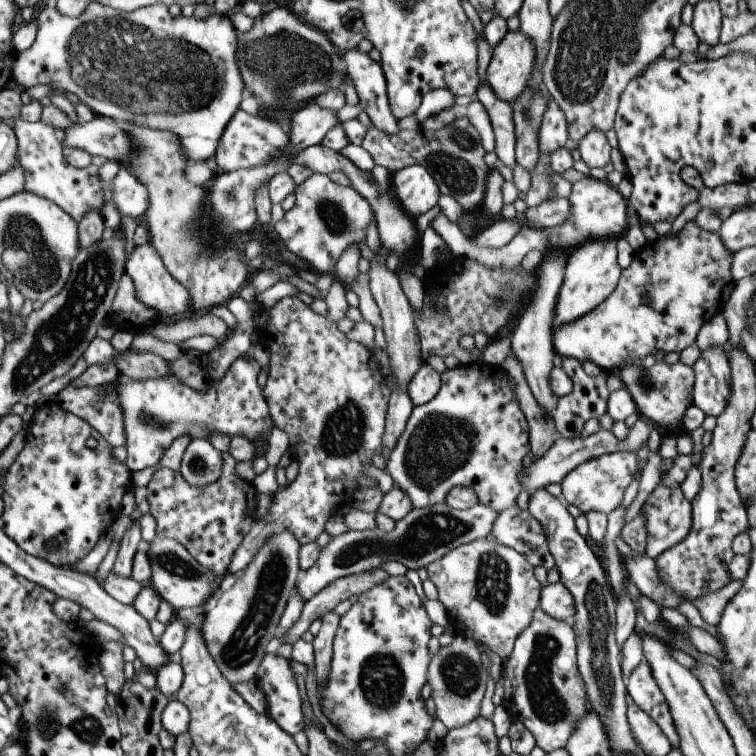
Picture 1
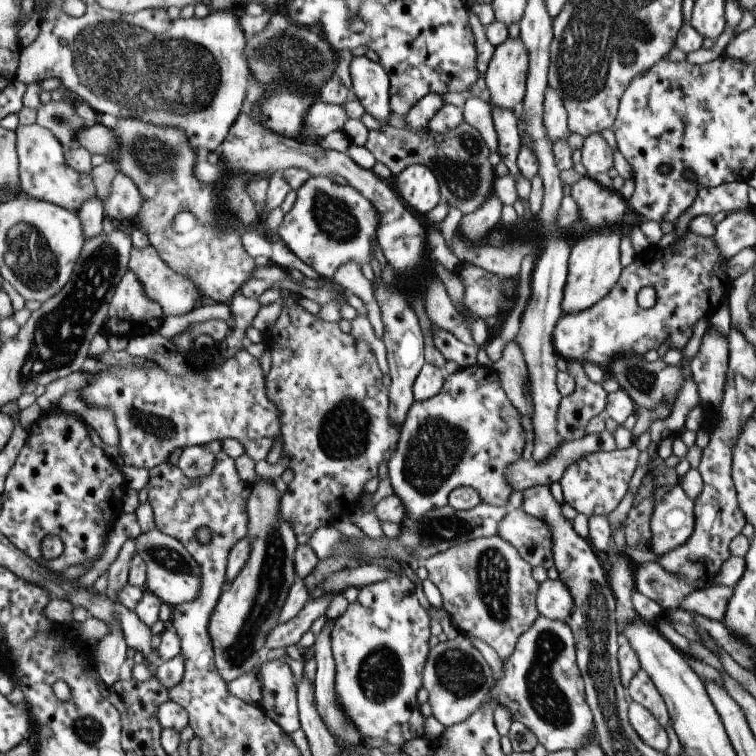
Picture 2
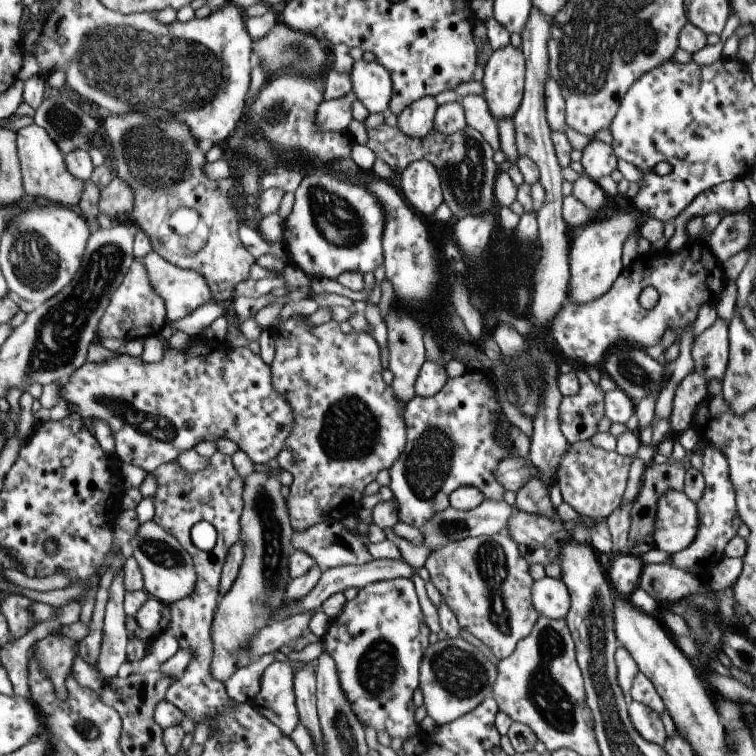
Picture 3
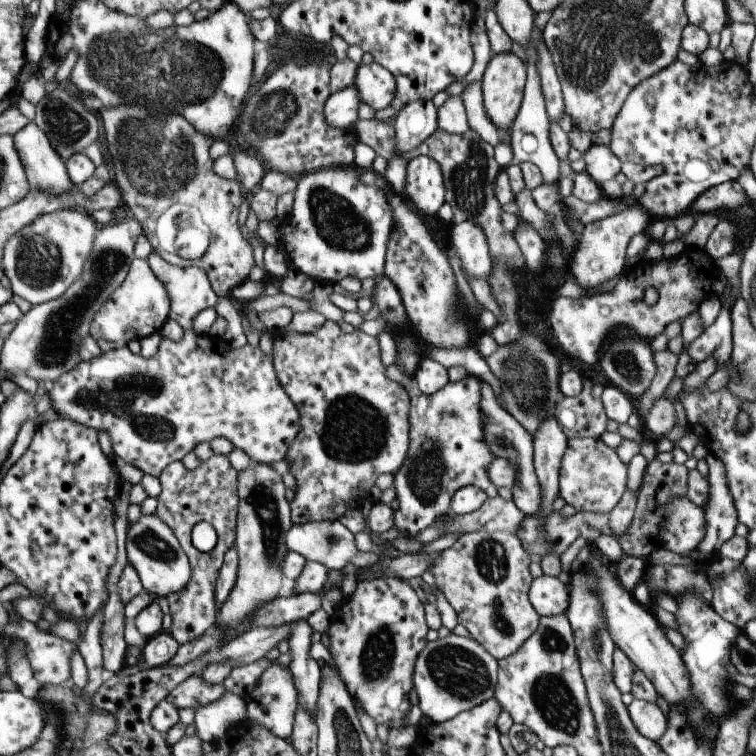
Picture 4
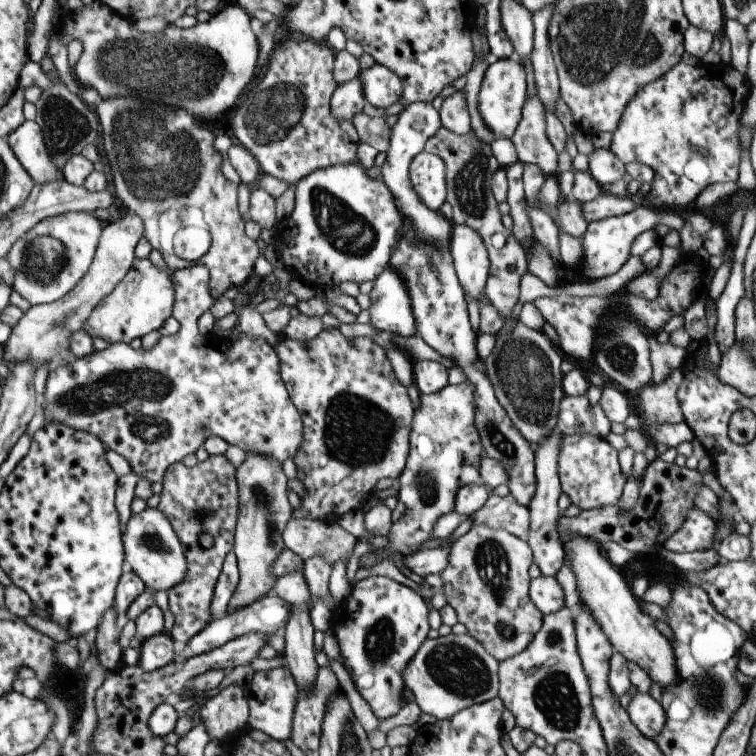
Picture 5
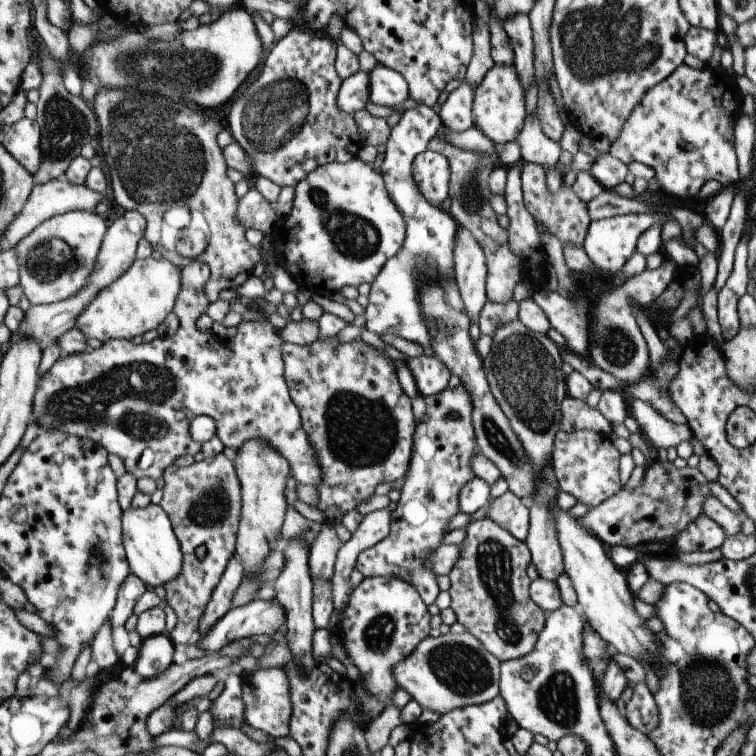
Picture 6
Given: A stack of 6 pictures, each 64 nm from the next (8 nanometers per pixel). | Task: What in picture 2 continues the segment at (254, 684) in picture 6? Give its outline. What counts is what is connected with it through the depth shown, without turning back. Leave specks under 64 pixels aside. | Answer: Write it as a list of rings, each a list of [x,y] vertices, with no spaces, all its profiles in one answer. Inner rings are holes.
[[[262,659],[258,665],[261,700],[257,702],[257,706],[267,718],[290,735],[300,728],[296,683],[293,683],[291,670],[282,659]]]

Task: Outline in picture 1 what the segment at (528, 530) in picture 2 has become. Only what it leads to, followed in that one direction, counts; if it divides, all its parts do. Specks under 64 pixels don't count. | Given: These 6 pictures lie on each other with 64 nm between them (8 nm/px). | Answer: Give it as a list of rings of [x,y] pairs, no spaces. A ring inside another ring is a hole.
[[[517,505],[498,512],[486,539],[512,548],[532,567],[543,566],[546,570],[554,567],[540,522]]]

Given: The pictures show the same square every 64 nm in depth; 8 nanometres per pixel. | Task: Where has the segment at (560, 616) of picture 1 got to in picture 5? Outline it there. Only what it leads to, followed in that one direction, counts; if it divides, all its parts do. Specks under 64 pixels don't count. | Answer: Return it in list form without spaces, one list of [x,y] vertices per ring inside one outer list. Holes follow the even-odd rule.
[[[539,575],[530,579],[528,595],[542,615],[553,614],[564,607],[563,590],[555,577]]]

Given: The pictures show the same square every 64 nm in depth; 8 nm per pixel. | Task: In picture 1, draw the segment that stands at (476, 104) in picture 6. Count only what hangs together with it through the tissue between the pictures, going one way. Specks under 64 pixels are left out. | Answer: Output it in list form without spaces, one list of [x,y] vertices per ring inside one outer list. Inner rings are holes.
[[[507,30],[505,36],[492,47],[486,68],[487,86],[497,100],[511,102],[525,90],[535,62],[533,44],[521,34],[521,30]]]

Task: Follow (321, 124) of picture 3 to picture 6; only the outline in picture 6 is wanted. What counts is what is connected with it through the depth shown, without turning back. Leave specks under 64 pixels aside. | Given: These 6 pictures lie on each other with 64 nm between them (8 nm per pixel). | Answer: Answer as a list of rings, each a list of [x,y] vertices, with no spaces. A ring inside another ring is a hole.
[[[358,70],[345,80],[341,81],[337,96],[335,96],[335,106],[352,115],[354,112],[364,108],[369,98],[369,88],[367,88],[367,72]]]

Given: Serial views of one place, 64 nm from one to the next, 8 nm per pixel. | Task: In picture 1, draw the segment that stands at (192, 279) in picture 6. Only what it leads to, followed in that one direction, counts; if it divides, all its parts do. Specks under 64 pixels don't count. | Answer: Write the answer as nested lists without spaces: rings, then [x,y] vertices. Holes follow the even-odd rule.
[[[151,244],[134,245],[133,250],[129,252],[129,258],[125,261],[124,273],[131,278],[135,298],[141,304],[145,304],[145,306],[149,306],[149,308],[153,308],[167,317],[180,318],[188,314],[191,298],[189,298],[187,288],[171,278],[171,274],[165,270],[160,256]],[[239,355],[235,362],[232,362],[225,372],[223,378],[219,378],[217,382],[209,381],[209,388],[203,392],[195,392],[189,386],[179,382],[173,375],[169,378],[152,378],[145,380],[135,380],[126,378],[118,373],[117,379],[117,404],[121,408],[123,414],[123,432],[125,432],[125,444],[119,450],[125,466],[130,471],[139,471],[147,466],[155,466],[161,458],[161,454],[165,452],[165,448],[169,448],[169,444],[179,438],[179,436],[187,436],[190,440],[193,438],[207,438],[209,432],[221,432],[227,436],[243,436],[249,442],[253,442],[255,446],[255,457],[263,456],[263,446],[265,440],[263,436],[269,434],[274,424],[269,418],[267,403],[262,393],[262,383],[257,374],[259,374],[259,364],[254,360],[245,358],[245,355]]]

